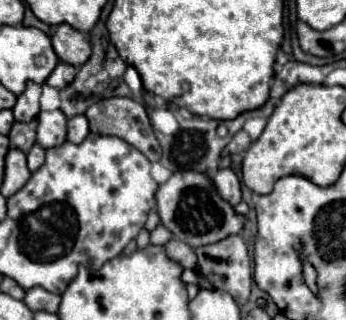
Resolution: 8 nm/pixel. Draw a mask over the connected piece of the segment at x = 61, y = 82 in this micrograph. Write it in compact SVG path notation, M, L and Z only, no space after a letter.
M57 63L57 67L53 69L53 73L47 79L47 85L55 87L55 89L63 89L67 87L77 75L77 67L69 65L69 63Z

